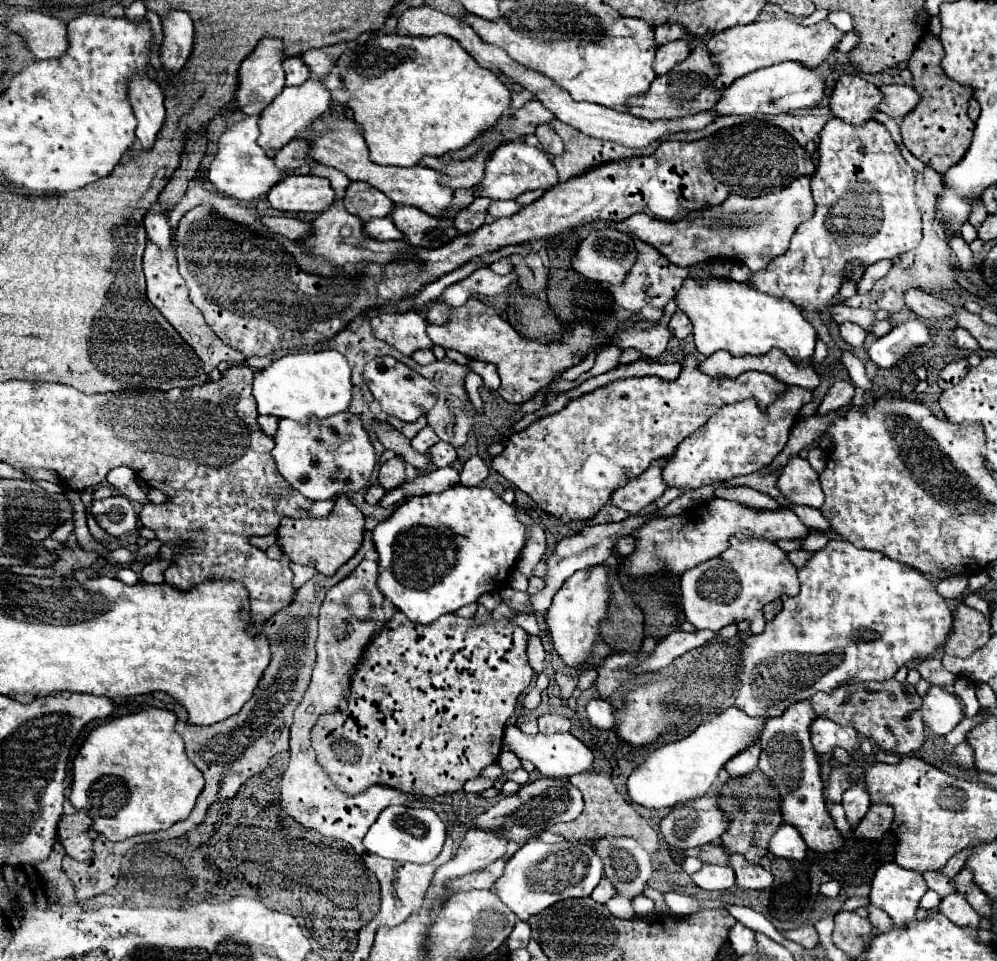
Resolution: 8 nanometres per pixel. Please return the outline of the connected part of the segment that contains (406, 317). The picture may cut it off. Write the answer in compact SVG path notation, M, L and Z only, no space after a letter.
M426 309L407 311L407 313L388 312L375 315L369 323L373 335L391 343L403 355L411 355L417 349L431 349L425 322Z

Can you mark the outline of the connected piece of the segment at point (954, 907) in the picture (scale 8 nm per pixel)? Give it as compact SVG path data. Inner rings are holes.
M953 893L945 899L941 899L939 911L959 927L977 927L979 919L981 919L979 915L975 915L973 907L959 893Z

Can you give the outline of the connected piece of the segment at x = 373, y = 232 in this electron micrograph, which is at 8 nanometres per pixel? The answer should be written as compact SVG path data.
M389 217L383 219L371 219L365 223L365 233L377 241L399 241L403 239L403 233L395 227L395 223Z

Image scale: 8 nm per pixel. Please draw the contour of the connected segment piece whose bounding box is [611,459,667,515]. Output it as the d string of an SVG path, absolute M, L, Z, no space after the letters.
M665 459L653 461L653 465L649 469L645 469L643 475L629 481L625 487L619 487L611 495L611 505L627 511L629 515L637 515L639 511L643 511L643 507L657 501L663 495L663 491L667 489L665 481L661 479L663 461Z

